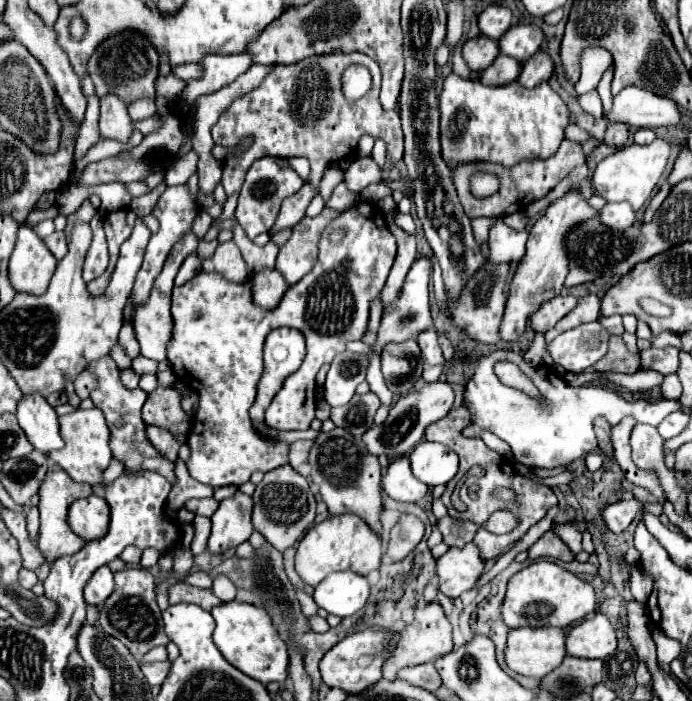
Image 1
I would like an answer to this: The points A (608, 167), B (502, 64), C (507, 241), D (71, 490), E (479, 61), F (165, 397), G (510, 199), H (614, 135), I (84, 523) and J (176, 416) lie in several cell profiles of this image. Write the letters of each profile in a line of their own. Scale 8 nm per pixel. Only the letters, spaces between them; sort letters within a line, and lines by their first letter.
A
B
C
D
E
F J
G
H
I

